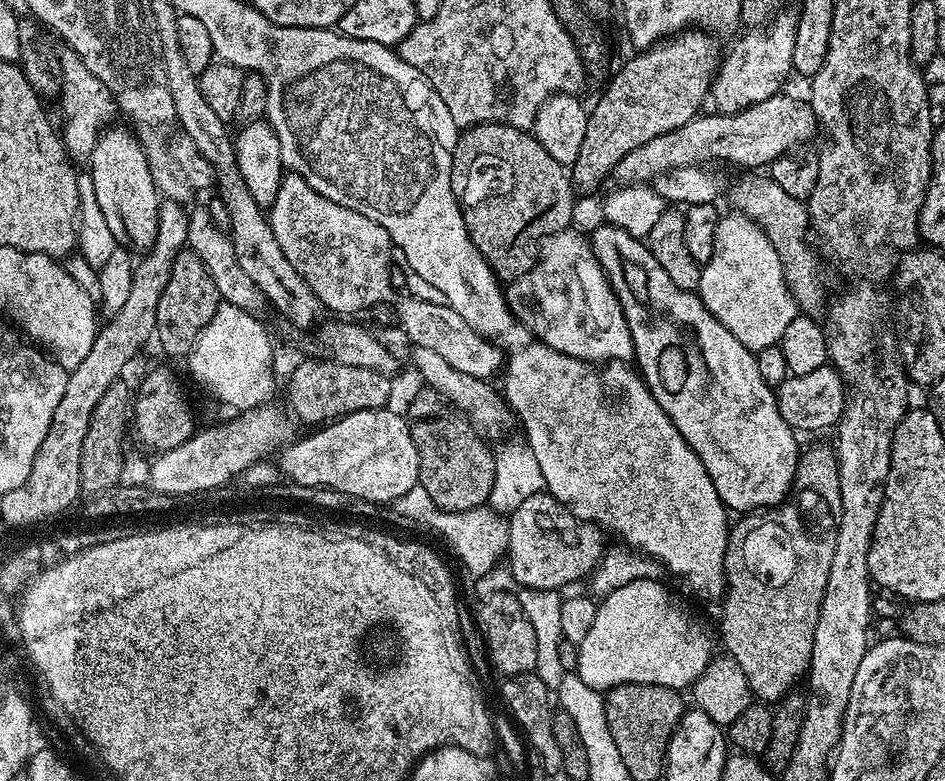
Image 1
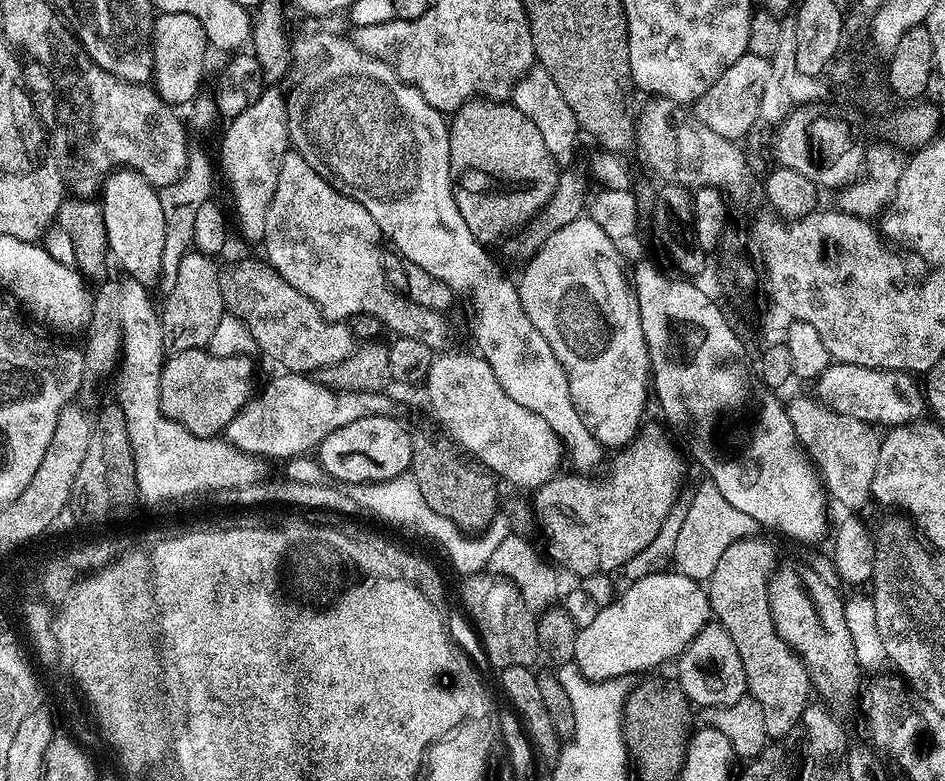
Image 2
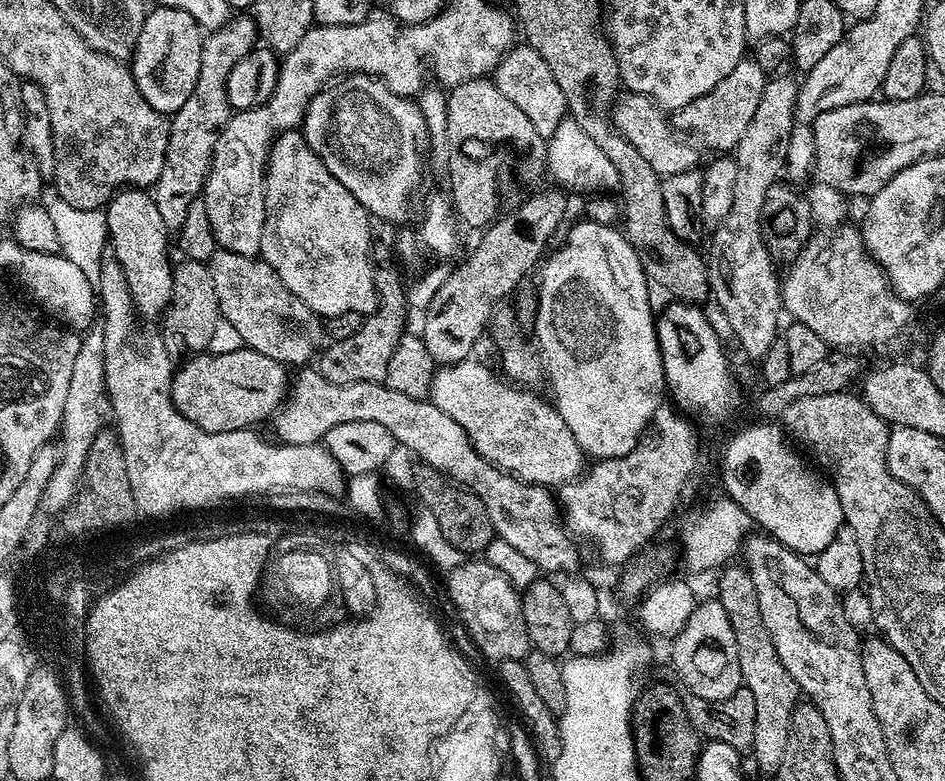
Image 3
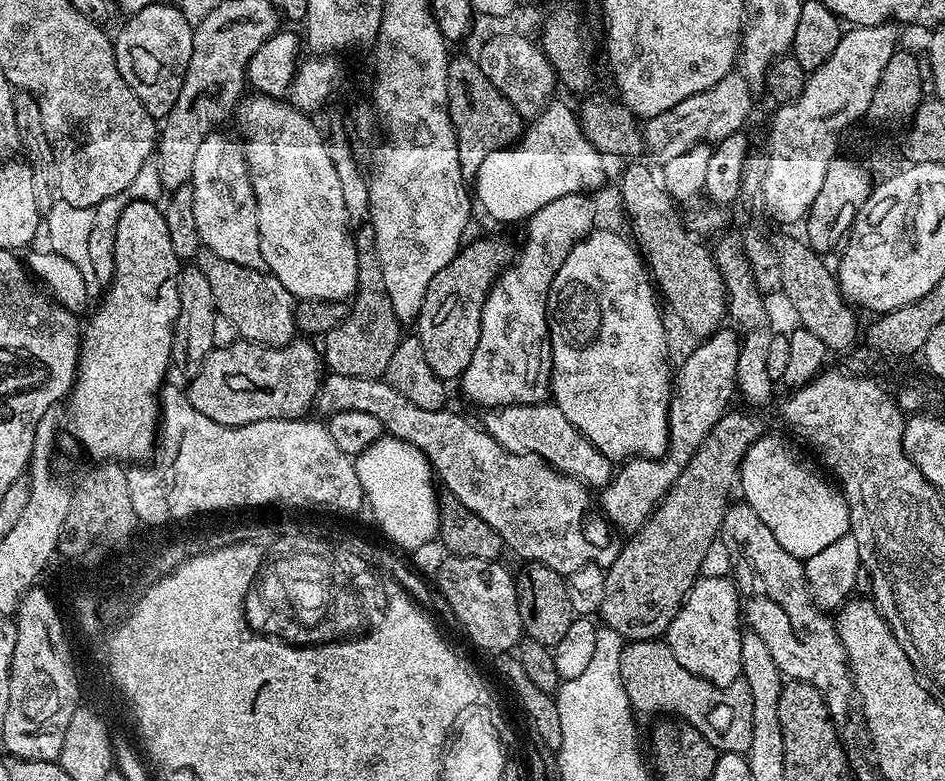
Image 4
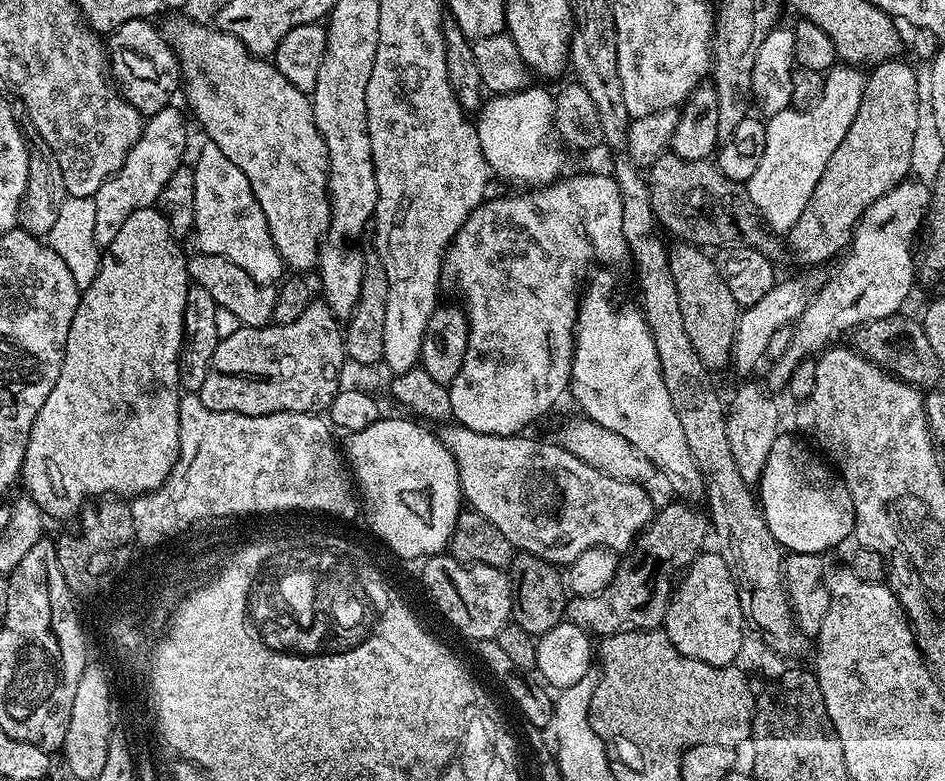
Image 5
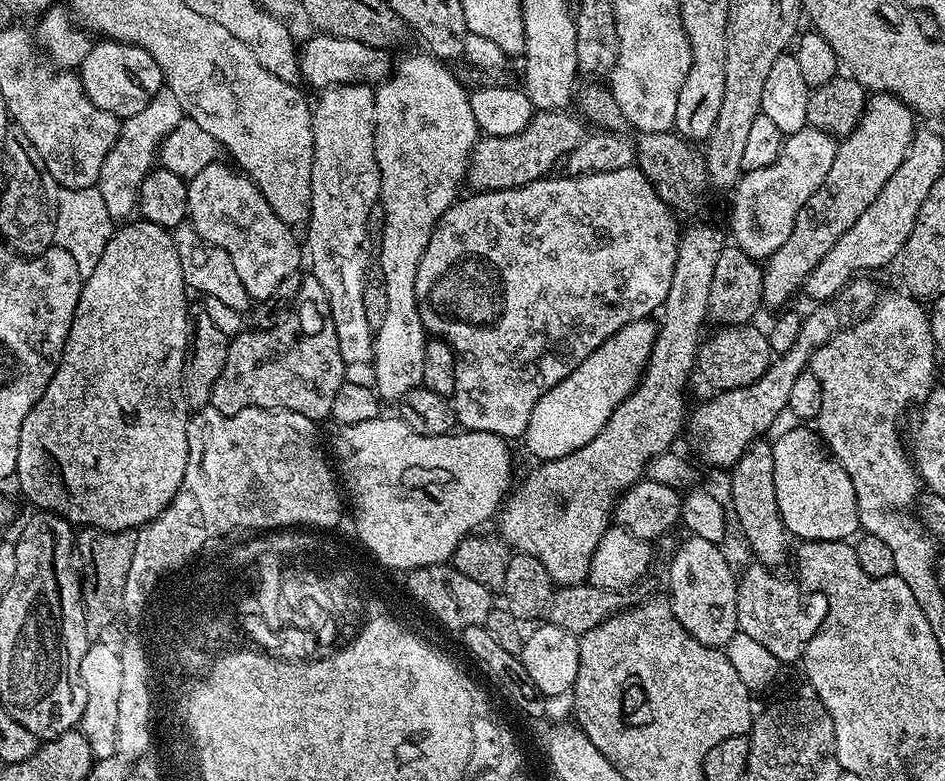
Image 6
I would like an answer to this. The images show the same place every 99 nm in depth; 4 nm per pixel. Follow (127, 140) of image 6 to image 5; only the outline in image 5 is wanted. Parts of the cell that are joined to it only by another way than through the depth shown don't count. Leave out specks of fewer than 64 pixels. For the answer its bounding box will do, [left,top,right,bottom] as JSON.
[95,106,188,240]

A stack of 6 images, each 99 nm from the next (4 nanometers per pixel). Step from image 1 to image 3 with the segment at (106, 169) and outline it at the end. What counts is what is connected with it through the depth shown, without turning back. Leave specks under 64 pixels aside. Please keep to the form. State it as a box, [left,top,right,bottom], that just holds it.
[108,186,174,316]

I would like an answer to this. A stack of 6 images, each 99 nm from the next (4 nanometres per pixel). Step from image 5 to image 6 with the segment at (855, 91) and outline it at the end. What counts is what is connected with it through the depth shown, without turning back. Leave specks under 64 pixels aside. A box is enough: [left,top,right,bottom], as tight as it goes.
[732,127,837,262]

